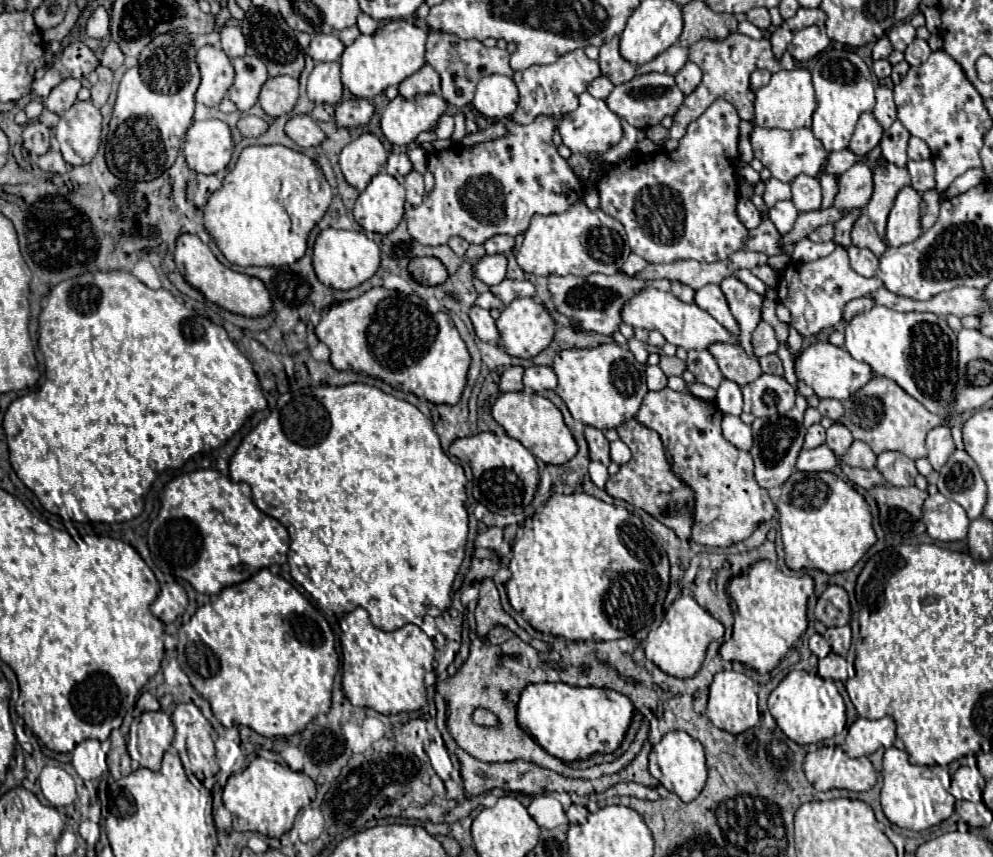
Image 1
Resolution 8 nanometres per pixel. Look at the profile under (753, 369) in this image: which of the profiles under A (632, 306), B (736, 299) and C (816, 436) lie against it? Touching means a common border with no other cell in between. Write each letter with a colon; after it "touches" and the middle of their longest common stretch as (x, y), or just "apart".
A: touches (723, 343)
B: touches (745, 351)
C: apart

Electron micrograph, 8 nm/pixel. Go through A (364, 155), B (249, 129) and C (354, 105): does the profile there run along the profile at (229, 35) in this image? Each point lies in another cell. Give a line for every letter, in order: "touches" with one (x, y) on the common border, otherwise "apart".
A: apart
B: apart
C: apart

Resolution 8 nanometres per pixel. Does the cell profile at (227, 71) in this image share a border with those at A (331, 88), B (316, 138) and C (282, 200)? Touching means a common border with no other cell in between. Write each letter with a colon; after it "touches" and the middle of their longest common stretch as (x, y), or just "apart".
A: apart
B: apart
C: apart

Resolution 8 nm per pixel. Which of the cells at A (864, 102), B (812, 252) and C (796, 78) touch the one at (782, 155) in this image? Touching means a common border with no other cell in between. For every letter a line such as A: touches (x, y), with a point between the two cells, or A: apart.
A: touches (818, 139)
B: apart
C: touches (780, 128)

